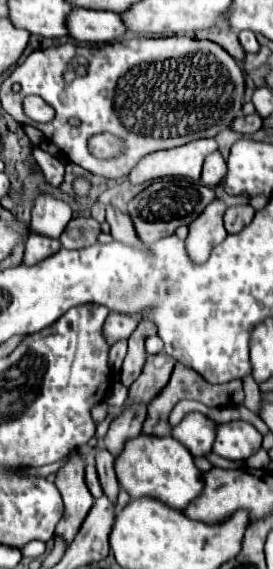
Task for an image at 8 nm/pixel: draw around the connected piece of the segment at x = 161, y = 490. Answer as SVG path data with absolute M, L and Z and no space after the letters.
M138 436L126 442L126 450L122 450L122 458L116 458L116 476L120 486L132 496L156 498L176 510L188 508L196 498L204 492L204 480L200 470L194 464L192 454L182 442L172 436L154 438L154 436Z

